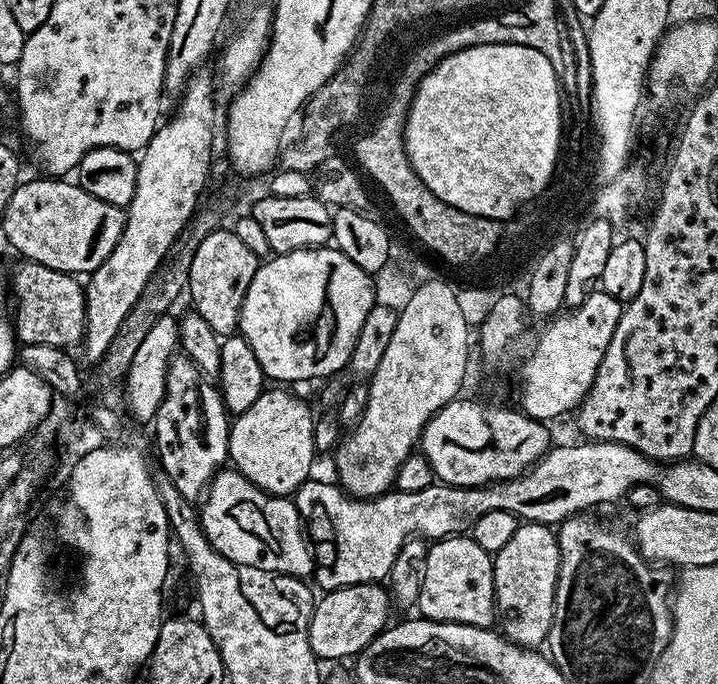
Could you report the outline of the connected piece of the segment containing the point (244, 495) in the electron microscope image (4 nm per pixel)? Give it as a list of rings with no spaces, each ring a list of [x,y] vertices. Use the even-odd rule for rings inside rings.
[[[235,470],[217,472],[198,508],[200,525],[208,541],[226,558],[242,566],[308,578],[314,572],[314,552],[295,499],[271,496]]]

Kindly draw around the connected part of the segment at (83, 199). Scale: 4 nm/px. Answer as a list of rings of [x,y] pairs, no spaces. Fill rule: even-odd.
[[[43,178],[44,180],[25,179],[14,190],[10,203],[6,206],[6,214],[2,218],[4,236],[8,244],[25,260],[33,260],[42,266],[50,266],[50,270],[58,270],[69,274],[90,274],[110,258],[114,246],[118,246],[118,238],[122,238],[126,212],[119,204],[102,202],[102,198],[94,198],[79,183],[68,178]]]

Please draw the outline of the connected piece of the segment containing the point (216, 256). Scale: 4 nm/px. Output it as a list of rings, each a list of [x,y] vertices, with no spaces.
[[[224,231],[207,234],[199,243],[190,265],[186,289],[187,295],[192,295],[191,307],[220,338],[231,336],[239,329],[242,302],[258,267],[258,257],[246,250],[246,245],[237,238],[235,231]]]

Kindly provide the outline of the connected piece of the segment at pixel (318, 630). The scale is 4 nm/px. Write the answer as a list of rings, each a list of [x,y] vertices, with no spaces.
[[[370,583],[351,584],[349,587],[331,589],[323,596],[325,597],[321,601],[319,599],[313,607],[311,626],[308,631],[311,650],[321,661],[340,660],[348,656],[350,658],[359,655],[360,651],[387,627],[386,616],[388,608],[390,609],[390,600],[387,591],[379,585]]]

